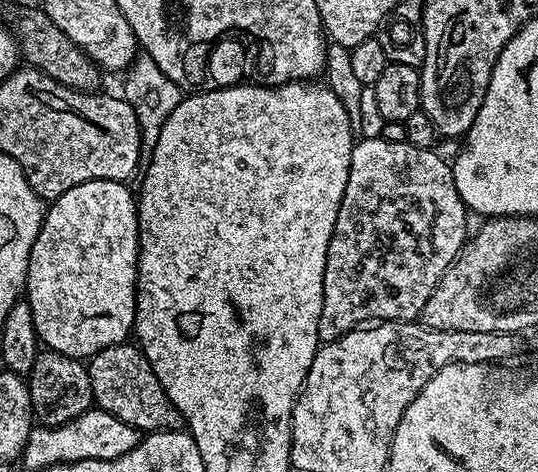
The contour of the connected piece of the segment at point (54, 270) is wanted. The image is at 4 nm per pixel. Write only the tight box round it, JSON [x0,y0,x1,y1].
[25,180,139,360]

